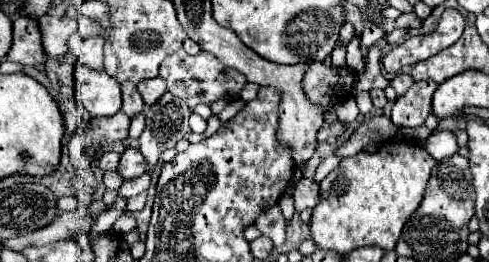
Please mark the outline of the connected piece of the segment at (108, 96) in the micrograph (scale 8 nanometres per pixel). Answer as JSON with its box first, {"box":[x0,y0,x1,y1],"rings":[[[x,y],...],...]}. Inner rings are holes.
{"box":[75,62,123,117],"rings":[[[79,62],[75,64],[75,99],[93,117],[111,117],[113,113],[121,111],[123,105],[119,83],[113,77],[109,77],[105,71],[91,71]]]}

